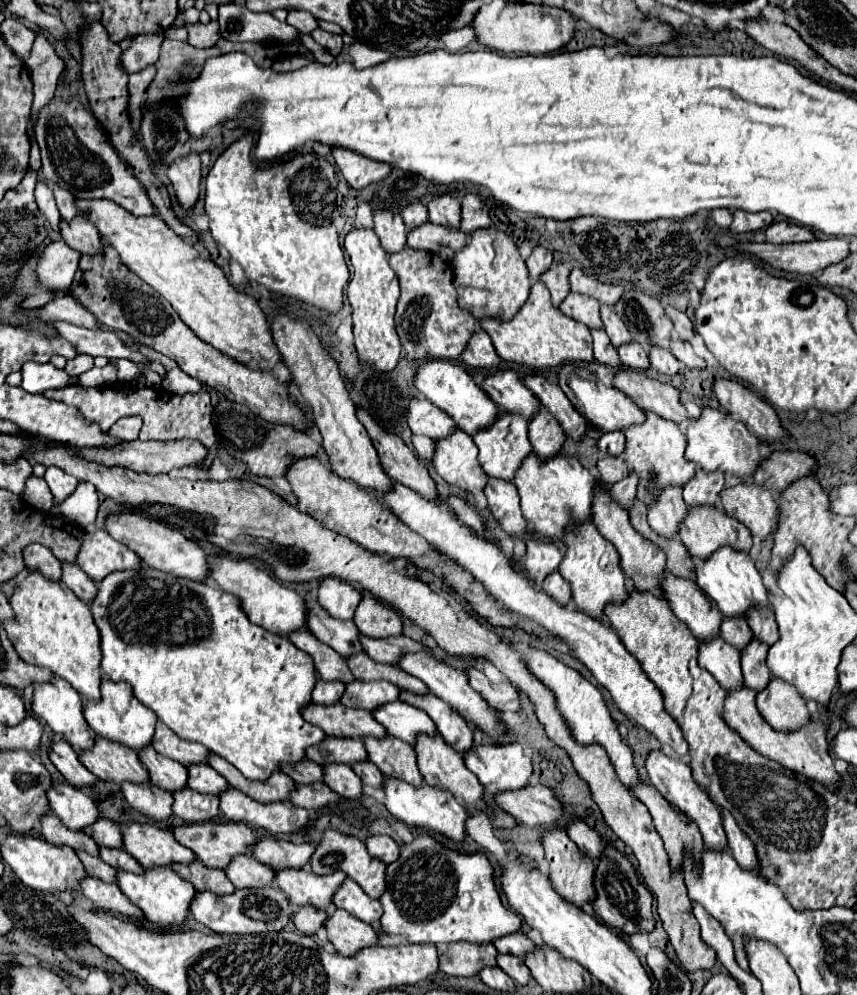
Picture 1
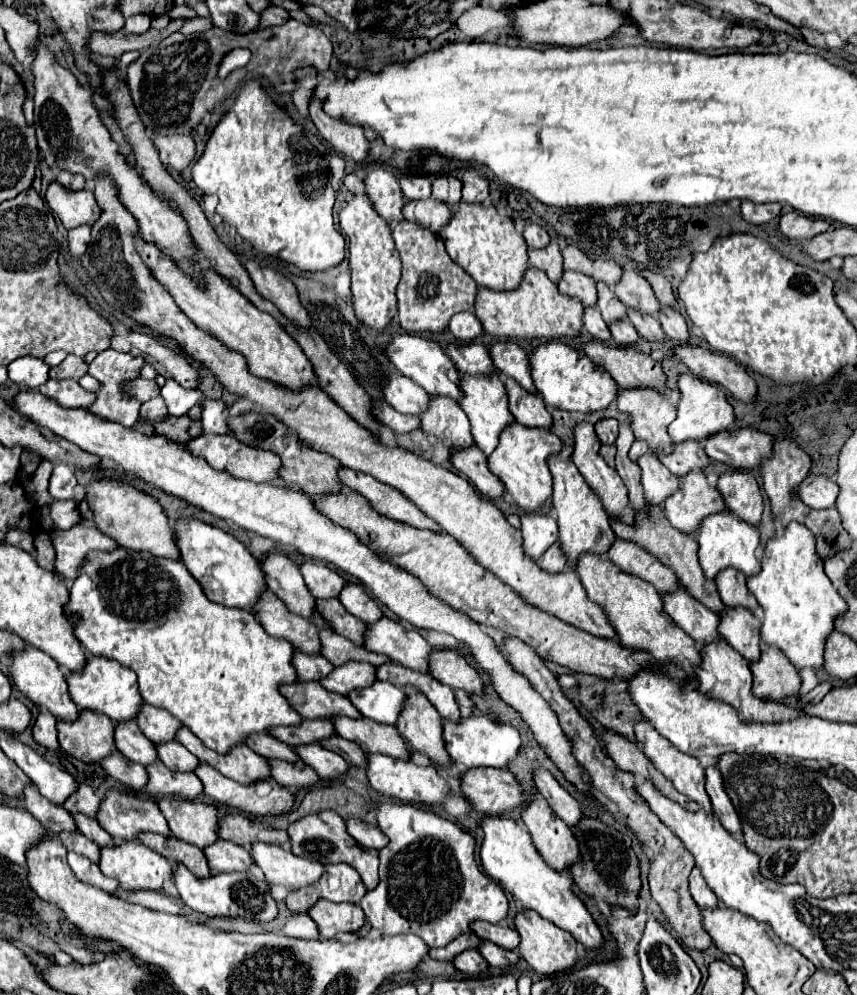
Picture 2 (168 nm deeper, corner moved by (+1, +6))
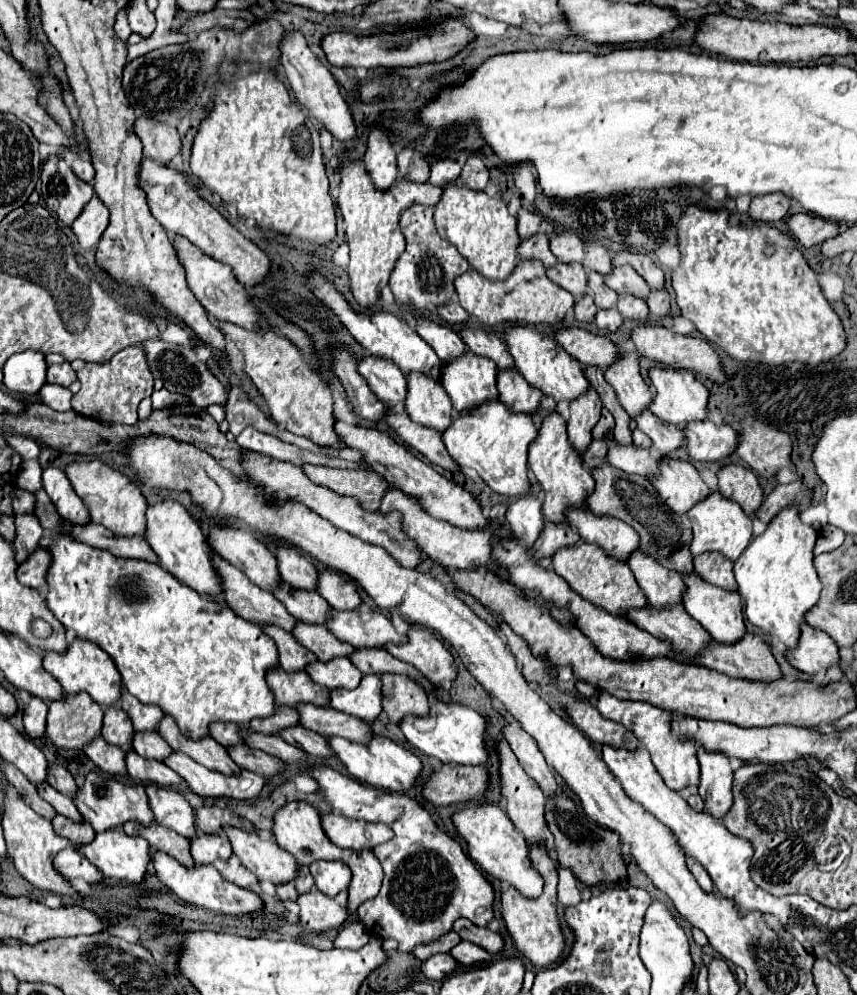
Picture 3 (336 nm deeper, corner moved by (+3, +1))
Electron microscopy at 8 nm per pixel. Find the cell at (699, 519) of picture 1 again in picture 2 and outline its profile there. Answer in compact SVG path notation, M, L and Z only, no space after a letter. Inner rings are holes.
M701 470L689 472L679 478L679 488L673 496L665 500L667 520L681 532L695 532L703 516L721 512L725 508L723 498L717 488L707 484L707 478Z

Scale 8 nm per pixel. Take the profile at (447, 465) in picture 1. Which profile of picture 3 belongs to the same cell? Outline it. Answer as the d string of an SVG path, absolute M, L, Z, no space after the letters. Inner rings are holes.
M411 373L409 381L409 401L405 403L411 421L431 427L435 431L445 431L453 423L453 405L445 389L427 375Z

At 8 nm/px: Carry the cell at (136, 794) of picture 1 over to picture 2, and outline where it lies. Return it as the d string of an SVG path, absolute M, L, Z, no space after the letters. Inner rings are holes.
M115 752L115 754L107 756L107 760L101 760L101 766L103 766L103 770L107 774L117 778L125 786L133 788L135 792L141 792L145 788L145 784L147 784L145 768L131 762L131 760L127 760L121 752Z

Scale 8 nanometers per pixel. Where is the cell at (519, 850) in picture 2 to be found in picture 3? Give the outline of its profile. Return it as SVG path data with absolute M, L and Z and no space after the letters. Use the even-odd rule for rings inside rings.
M469 803L461 811L453 815L453 823L457 831L465 837L469 845L469 857L491 877L505 881L515 887L523 897L533 899L543 893L543 877L531 863L529 843L509 821L507 813L495 803Z

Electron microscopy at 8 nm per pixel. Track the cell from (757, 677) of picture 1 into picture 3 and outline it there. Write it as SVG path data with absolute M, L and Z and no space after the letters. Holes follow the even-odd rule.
M693 573L691 577L683 577L685 585L687 585L687 593L683 597L683 605L685 611L699 621L717 643L725 643L725 645L733 645L737 641L741 641L741 637L747 633L745 629L745 621L743 621L743 605L741 605L741 597L739 593L731 593L725 589L719 589L715 585L709 585L707 581L701 581L701 577L697 573Z

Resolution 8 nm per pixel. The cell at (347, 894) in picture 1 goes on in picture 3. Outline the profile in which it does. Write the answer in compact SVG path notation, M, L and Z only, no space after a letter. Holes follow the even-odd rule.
M317 861L309 865L311 875L315 877L315 885L321 893L335 897L341 891L349 889L351 869L341 861Z

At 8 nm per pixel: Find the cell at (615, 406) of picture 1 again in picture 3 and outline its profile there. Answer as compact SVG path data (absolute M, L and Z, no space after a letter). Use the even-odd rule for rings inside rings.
M519 325L519 327L509 327L507 329L505 341L507 341L509 353L515 359L517 371L525 377L525 381L529 385L539 389L543 395L553 397L557 403L563 401L563 399L571 403L579 395L585 395L589 391L589 381L585 377L583 365L575 357L569 357L569 353L565 353L565 349L561 349L561 345L553 337L543 335L535 327Z

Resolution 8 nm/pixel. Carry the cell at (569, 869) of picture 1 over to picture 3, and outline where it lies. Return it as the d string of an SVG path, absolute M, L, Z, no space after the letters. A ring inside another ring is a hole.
M503 739L499 741L497 753L499 753L499 759L501 759L501 767L499 767L501 783L503 783L501 793L507 799L505 811L507 811L509 819L513 821L517 831L525 835L525 839L529 843L537 841L537 845L545 845L547 839L549 839L549 829L547 829L547 821L545 821L545 797L543 797L539 785L521 769L521 765L519 765L517 757L513 755L511 747L507 745L507 741L503 741Z

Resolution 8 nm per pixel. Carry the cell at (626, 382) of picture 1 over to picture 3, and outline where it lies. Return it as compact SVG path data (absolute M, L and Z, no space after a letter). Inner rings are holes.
M579 327L561 329L555 333L555 339L583 367L599 367L605 371L621 357L619 347L613 345L605 335L593 335Z

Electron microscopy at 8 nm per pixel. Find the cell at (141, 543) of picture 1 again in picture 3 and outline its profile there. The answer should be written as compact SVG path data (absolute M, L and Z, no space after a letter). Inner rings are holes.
M93 459L85 463L73 463L67 467L67 477L75 489L75 493L85 503L89 517L93 523L101 523L117 537L145 537L145 511L147 511L147 499L143 497L141 489L119 471L107 467L103 461Z

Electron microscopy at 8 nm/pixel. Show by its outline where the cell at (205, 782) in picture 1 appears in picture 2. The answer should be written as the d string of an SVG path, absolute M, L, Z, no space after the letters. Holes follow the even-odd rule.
M171 740L167 744L155 744L155 748L157 748L159 760L167 768L171 768L171 770L177 770L177 772L193 772L199 766L199 760L187 748L183 748L175 740Z

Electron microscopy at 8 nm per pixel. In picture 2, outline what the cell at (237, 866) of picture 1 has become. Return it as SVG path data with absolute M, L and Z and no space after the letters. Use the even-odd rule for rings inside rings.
M217 838L211 846L203 850L211 872L241 872L253 866L251 854L247 848L231 844L229 840Z

